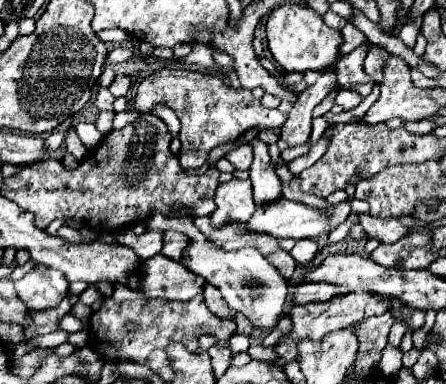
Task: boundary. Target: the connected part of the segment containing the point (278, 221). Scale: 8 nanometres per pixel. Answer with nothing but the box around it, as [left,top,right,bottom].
[245,199,351,239]

